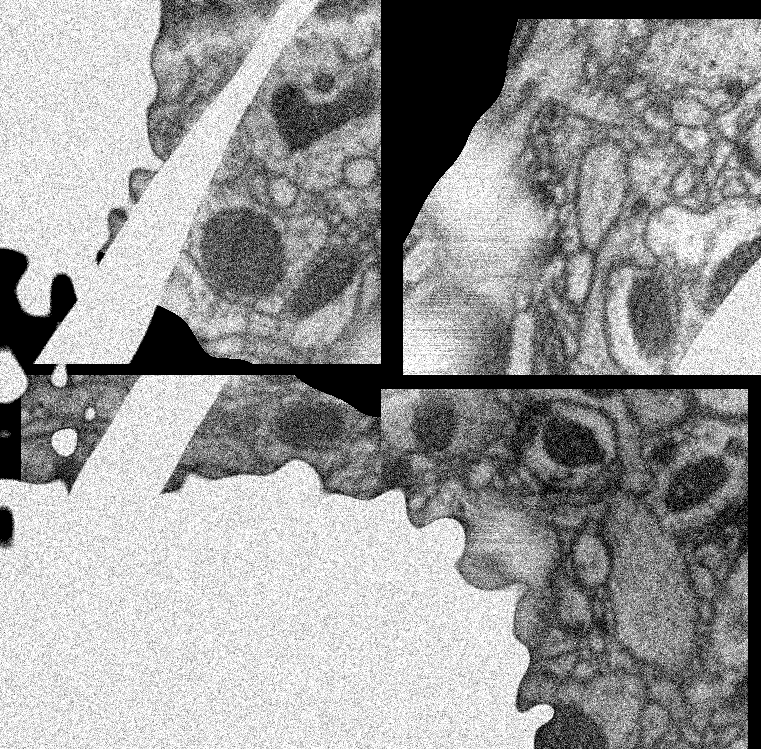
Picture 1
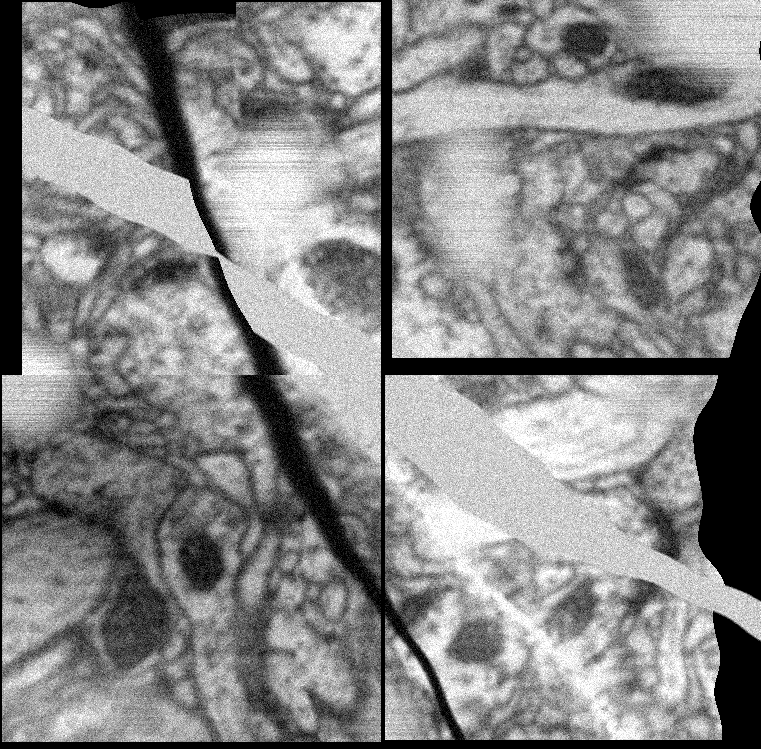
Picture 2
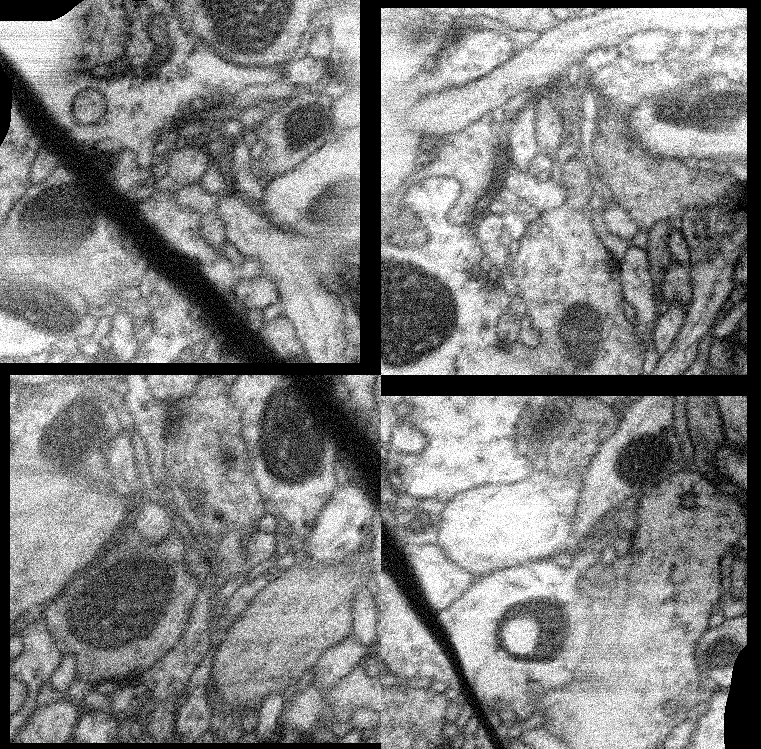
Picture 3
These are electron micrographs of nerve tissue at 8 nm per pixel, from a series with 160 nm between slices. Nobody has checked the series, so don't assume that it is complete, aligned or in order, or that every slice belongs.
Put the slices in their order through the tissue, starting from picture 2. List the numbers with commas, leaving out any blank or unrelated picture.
2, 3, 1

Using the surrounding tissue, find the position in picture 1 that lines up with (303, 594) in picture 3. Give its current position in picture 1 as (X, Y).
(639, 601)

